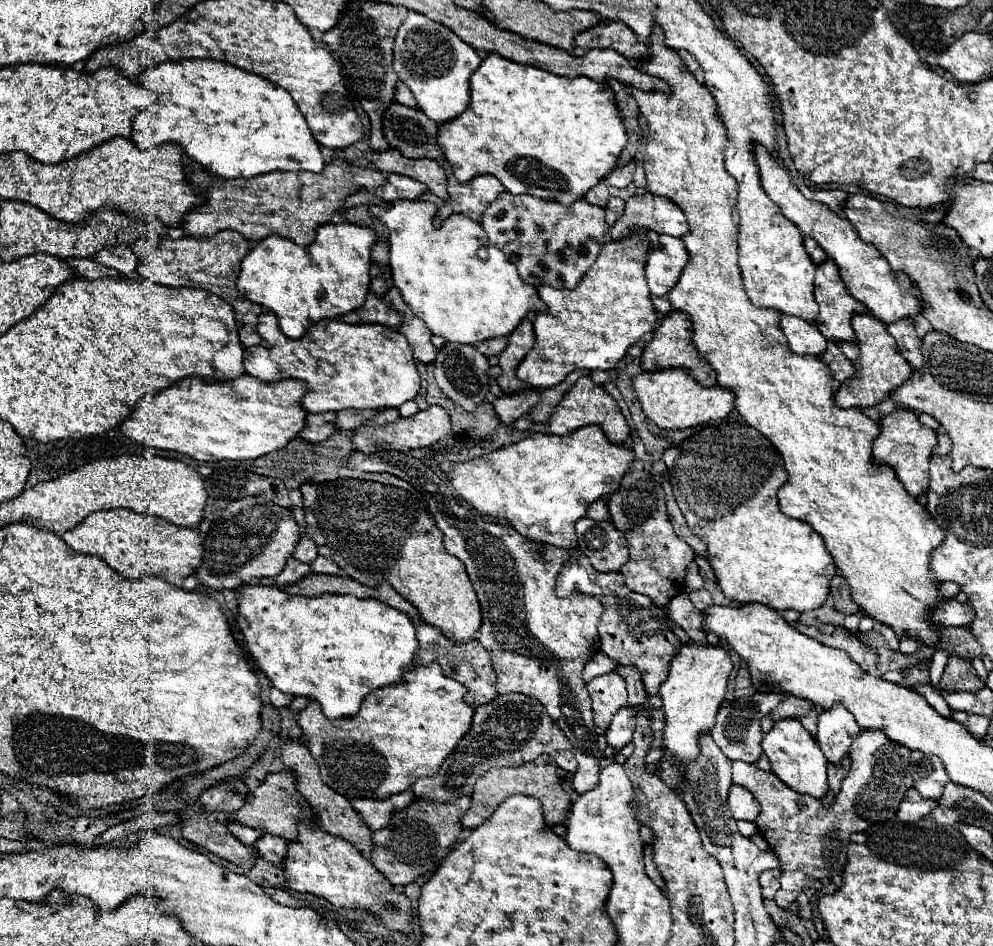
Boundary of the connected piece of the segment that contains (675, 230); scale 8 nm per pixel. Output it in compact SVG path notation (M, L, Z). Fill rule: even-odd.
M649 192L641 196L635 194L627 200L623 216L611 228L613 240L621 238L623 230L633 226L643 226L657 234L669 234L677 238L689 232L689 224L685 220L683 210L669 198L661 198Z

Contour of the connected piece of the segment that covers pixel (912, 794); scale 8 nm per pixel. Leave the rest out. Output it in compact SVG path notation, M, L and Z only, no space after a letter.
M909 788L905 792L905 798L901 800L901 806L897 810L897 818L901 822L917 822L919 818L927 816L935 808L935 800L925 800L915 788Z

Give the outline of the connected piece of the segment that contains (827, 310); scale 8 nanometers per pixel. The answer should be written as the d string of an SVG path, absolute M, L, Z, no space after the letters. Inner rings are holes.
M833 260L817 266L815 300L819 304L819 316L815 320L819 332L829 340L855 340L851 318L867 312L867 308L845 290Z

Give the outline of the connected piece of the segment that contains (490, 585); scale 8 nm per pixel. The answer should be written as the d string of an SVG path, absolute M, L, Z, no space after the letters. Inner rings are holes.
M355 450L353 454L349 454L349 462L347 462L347 464L349 464L351 468L355 468L355 470L363 470L363 472L389 472L389 474L395 474L395 476L407 480L409 484L413 484L419 492L427 492L427 494L429 494L429 512L431 512L431 516L435 518L435 522L437 522L437 526L441 528L441 532L445 534L445 538L443 538L443 542L445 542L445 550L447 550L449 554L457 556L457 558L465 564L467 574L469 574L469 580L471 580L471 584L473 584L473 588L475 588L475 592L477 592L477 598L479 598L479 604L481 604L481 612L483 612L483 622L481 622L481 628L477 630L475 638L477 638L477 640L489 650L489 654L491 654L491 662L493 662L493 668L495 668L495 672L497 672L497 692L499 692L499 695L509 694L509 692L521 692L521 694L525 694L525 696L533 696L533 698L537 698L537 700L547 708L547 712L551 714L551 718L557 722L557 726L567 734L567 738L569 738L571 744L573 744L573 754L575 754L577 764L579 764L579 766L577 766L577 772L573 774L573 790L575 790L577 794L583 794L583 792L587 792L587 790L593 790L593 788L599 784L601 760L605 758L603 752L605 752L605 748L607 748L607 740L605 740L603 736L599 736L599 734L593 734L591 698L589 698L589 694L587 694L585 682L581 680L581 672L583 672L585 664L587 664L587 662L599 652L597 622L599 622L599 618L601 618L603 606L601 606L601 602L599 602L597 598L583 596L583 594L573 594L573 596L569 596L569 598L557 598L557 596L555 596L555 578L557 578L559 570L563 568L565 560L569 560L569 552L567 552L567 550L561 550L561 548L555 548L555 546L545 546L545 544L541 544L541 542L533 542L533 540L529 540L529 538L517 534L517 530L513 530L513 526L509 526L507 522L493 520L493 518L485 518L485 516L481 516L481 514L477 514L475 510L469 510L469 508L465 510L463 506L457 504L453 490L451 490L451 488L449 488L449 486L447 486L447 484L445 484L445 482L443 482L443 480L441 480L431 468L429 468L429 466L425 466L419 458L413 458L413 456L405 454L405 452L397 452L397 450L381 450L381 452L365 454L365 452Z

